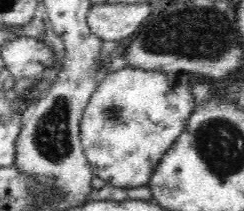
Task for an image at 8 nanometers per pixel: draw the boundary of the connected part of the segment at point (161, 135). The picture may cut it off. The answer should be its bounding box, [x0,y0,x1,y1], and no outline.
[79,68,196,189]

